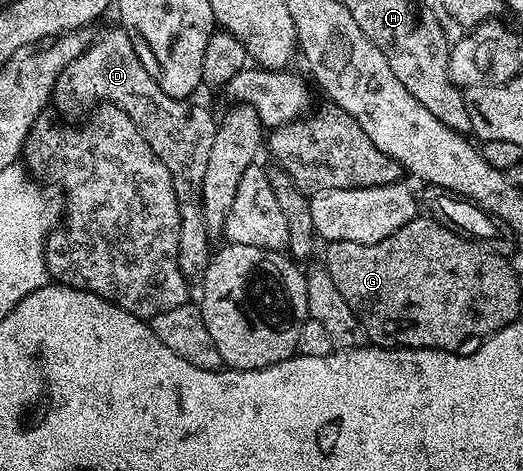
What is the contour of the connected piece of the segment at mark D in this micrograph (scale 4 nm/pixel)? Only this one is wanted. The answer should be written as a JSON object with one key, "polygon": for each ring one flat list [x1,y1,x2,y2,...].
{"polygon":[[127,29,108,30,97,38,91,39,90,45,70,65,65,66,64,71,56,75,56,86,52,89,51,101,64,114,72,114,76,110,76,102,80,106,95,107,97,104,111,104,122,108,134,120,138,129,143,130,146,144,166,164,166,168,172,177,176,199,180,205,180,236,178,238,178,264,180,271,184,273,189,283,196,284,203,279,208,259,214,253,211,246,210,235,206,232,206,224,200,207,200,185,202,176,206,176,206,160,210,160,210,148,214,145,214,136,218,125,217,119,212,119,212,114,204,106,195,106,195,101,175,98,166,92,162,92,157,75,151,69,144,67,138,51,132,47,134,38]]}

